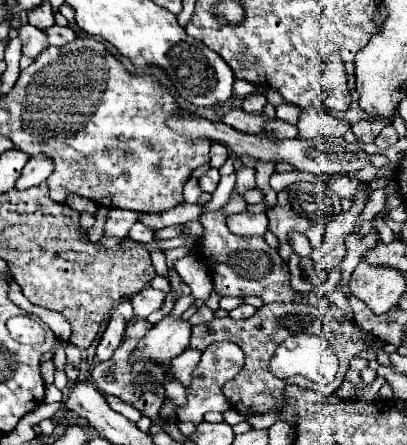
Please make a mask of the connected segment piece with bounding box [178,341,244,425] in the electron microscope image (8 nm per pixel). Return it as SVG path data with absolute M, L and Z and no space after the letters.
M226 341L210 345L210 347L202 353L200 365L194 369L192 383L190 383L190 387L186 389L186 393L188 393L188 403L178 409L178 419L180 419L180 421L190 421L190 423L198 425L198 423L202 423L204 413L208 413L208 411L218 411L218 413L222 413L222 411L230 409L230 403L228 403L226 397L222 395L222 385L224 385L228 379L236 377L236 375L240 373L242 365L244 365L244 353L242 353L242 349L240 349L238 345L226 343Z

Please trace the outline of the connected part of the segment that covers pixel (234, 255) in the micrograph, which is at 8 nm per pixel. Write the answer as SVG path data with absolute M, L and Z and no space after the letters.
M234 193L230 195L230 201L218 211L208 211L200 217L200 223L206 229L206 235L202 237L202 247L200 247L200 255L204 257L206 265L212 271L212 279L214 279L214 289L224 297L224 295L256 295L260 297L264 303L290 303L296 297L296 291L290 285L290 271L288 271L288 263L278 255L278 251L274 247L270 247L264 237L238 237L234 235L228 225L226 219L230 213L242 213L246 211L246 203L242 199L242 195Z

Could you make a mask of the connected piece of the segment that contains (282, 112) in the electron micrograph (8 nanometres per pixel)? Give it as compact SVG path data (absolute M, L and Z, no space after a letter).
M280 103L278 107L276 107L276 117L278 119L284 119L284 121L290 121L290 123L294 123L296 125L296 121L298 121L298 117L300 117L300 107L298 105L294 105L294 103Z

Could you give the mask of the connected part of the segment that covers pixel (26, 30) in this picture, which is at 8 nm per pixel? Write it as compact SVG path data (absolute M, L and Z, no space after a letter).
M22 25L18 35L22 39L22 53L28 57L38 57L48 47L46 33L34 25Z

